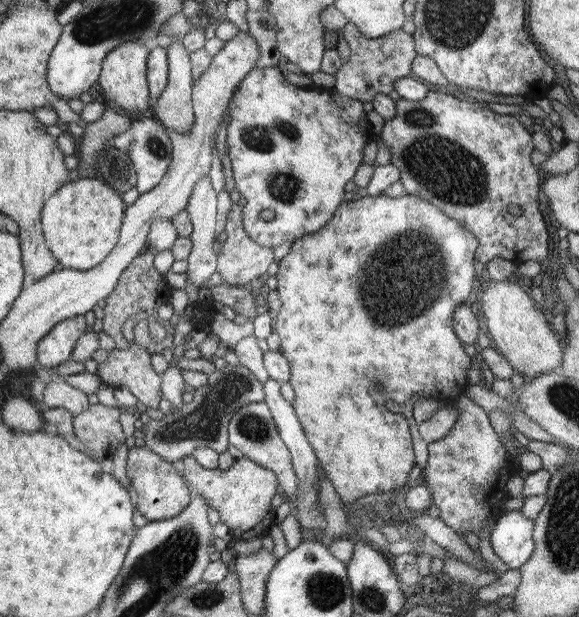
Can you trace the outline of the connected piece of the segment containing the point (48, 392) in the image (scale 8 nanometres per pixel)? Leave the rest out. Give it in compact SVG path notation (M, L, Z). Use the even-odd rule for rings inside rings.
M53 377L42 394L42 408L62 408L71 416L82 413L90 405L87 394L70 387L64 377Z

